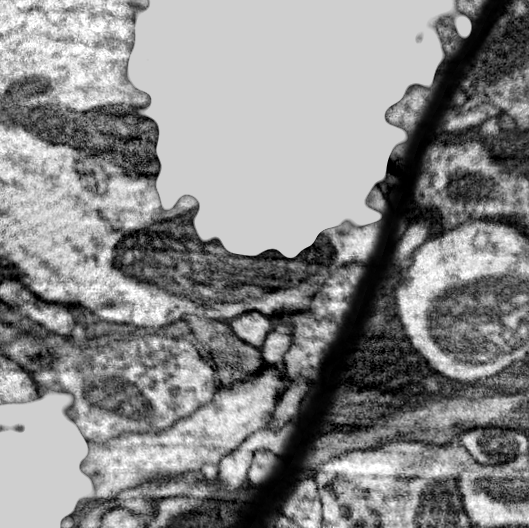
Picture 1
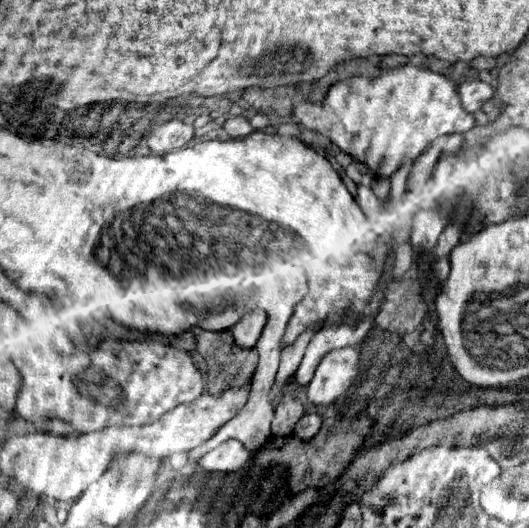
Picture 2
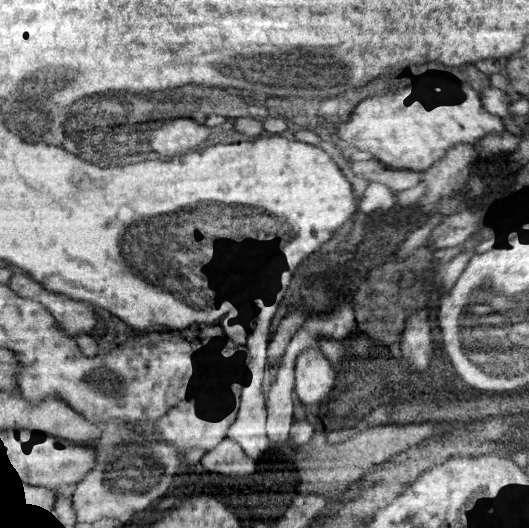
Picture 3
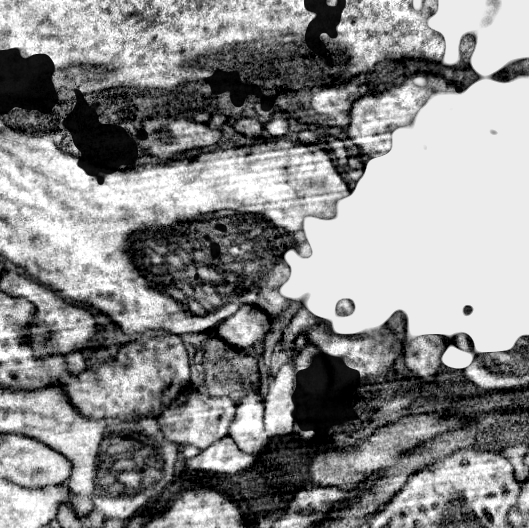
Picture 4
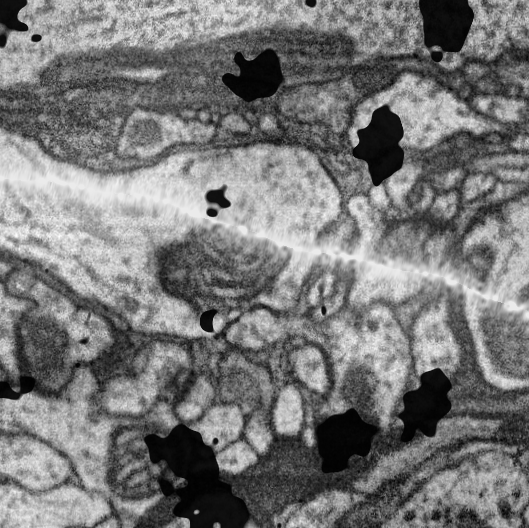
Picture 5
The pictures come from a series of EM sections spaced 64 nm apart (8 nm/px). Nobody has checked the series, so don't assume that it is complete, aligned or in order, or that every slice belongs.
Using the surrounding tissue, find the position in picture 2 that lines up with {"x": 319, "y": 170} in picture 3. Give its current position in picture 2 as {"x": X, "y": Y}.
{"x": 315, "y": 177}

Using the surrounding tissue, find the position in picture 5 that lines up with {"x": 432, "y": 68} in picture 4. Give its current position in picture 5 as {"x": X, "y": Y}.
{"x": 422, "y": 65}

